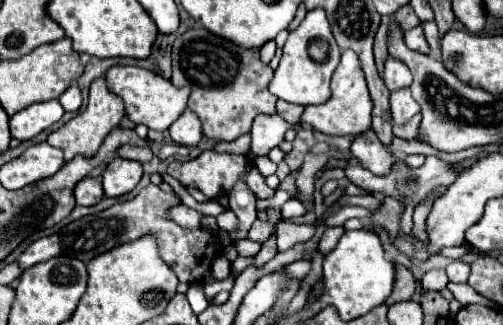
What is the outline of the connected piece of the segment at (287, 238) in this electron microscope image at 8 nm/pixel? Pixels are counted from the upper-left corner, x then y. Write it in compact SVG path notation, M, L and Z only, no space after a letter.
M282 220L278 224L278 252L284 252L288 248L292 248L296 242L308 242L316 230L320 226L320 220L316 220L314 224L290 224L286 220Z

